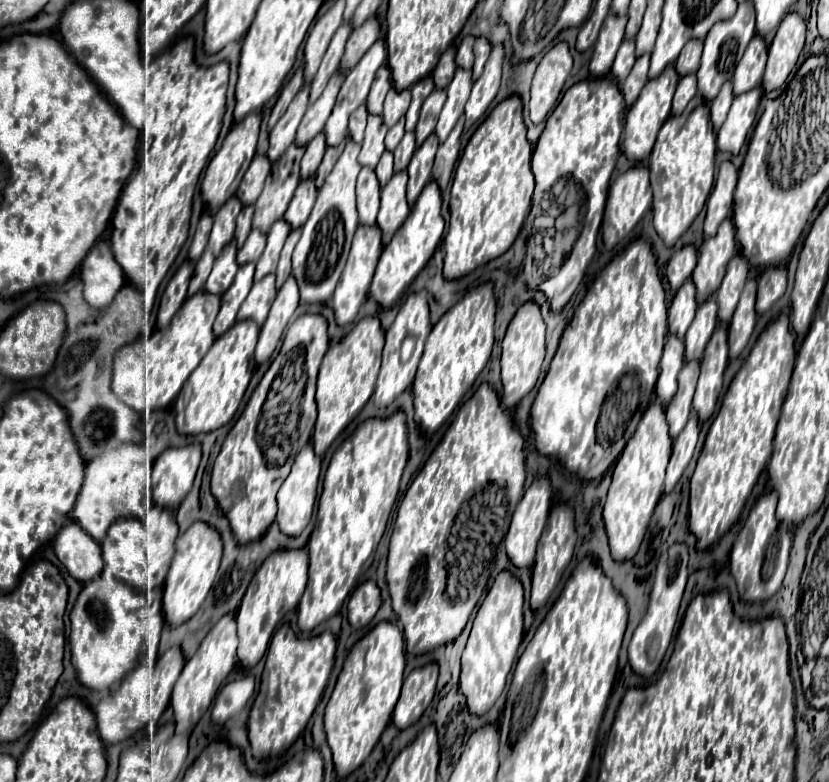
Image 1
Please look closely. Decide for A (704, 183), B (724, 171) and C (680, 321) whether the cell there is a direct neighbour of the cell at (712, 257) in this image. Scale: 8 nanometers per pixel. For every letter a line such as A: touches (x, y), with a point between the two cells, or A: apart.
A: apart
B: touches (717, 227)
C: touches (694, 289)

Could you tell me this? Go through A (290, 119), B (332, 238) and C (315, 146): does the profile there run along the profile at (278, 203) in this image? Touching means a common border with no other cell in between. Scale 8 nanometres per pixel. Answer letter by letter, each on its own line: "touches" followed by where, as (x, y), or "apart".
A: touches (283, 153)
B: apart
C: touches (300, 162)

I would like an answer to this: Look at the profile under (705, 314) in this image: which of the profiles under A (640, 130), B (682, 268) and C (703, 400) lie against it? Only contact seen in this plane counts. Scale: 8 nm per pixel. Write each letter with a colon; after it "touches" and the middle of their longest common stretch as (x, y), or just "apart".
A: apart
B: apart
C: touches (708, 340)

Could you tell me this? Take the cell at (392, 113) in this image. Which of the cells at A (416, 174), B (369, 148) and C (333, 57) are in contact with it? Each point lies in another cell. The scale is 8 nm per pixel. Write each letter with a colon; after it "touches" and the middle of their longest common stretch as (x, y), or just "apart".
A: apart
B: touches (384, 122)
C: apart

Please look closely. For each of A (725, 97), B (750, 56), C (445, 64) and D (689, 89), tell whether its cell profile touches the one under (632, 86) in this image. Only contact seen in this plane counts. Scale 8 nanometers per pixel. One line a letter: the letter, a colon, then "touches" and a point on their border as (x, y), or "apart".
A: apart
B: apart
C: apart
D: apart

